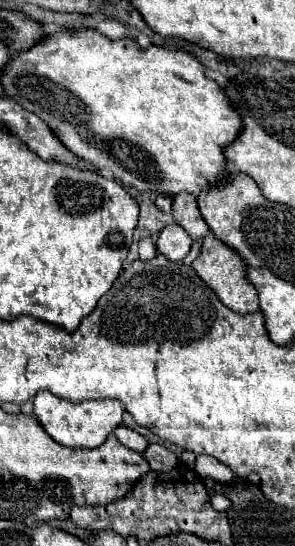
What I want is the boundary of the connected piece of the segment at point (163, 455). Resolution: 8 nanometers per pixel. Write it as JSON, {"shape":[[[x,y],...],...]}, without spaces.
{"shape":[[[149,445],[143,453],[153,471],[171,471],[177,465],[177,455],[163,445]]]}

